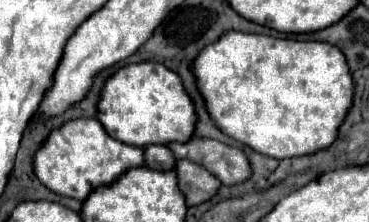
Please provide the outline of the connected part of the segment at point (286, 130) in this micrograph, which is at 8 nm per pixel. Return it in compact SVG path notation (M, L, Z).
M231 31L193 61L199 91L217 127L275 159L313 155L335 139L353 105L353 77L343 51L323 41L275 39Z

